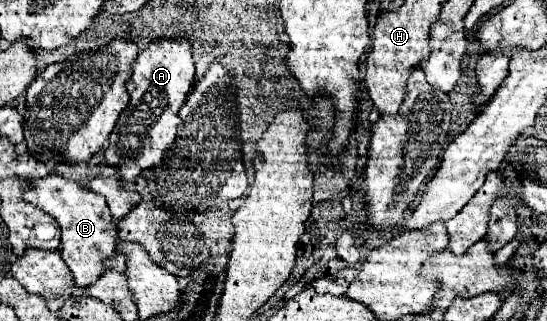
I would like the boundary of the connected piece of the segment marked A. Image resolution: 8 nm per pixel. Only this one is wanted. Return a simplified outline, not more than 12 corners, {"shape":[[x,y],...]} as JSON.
{"shape":[[187,38],[153,40],[105,162],[135,182],[163,162],[195,76]]}

